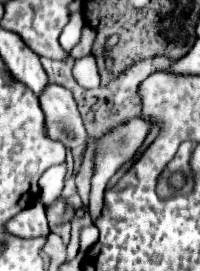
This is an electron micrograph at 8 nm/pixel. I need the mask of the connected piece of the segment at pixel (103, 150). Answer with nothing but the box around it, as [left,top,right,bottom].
[90,116,150,222]

